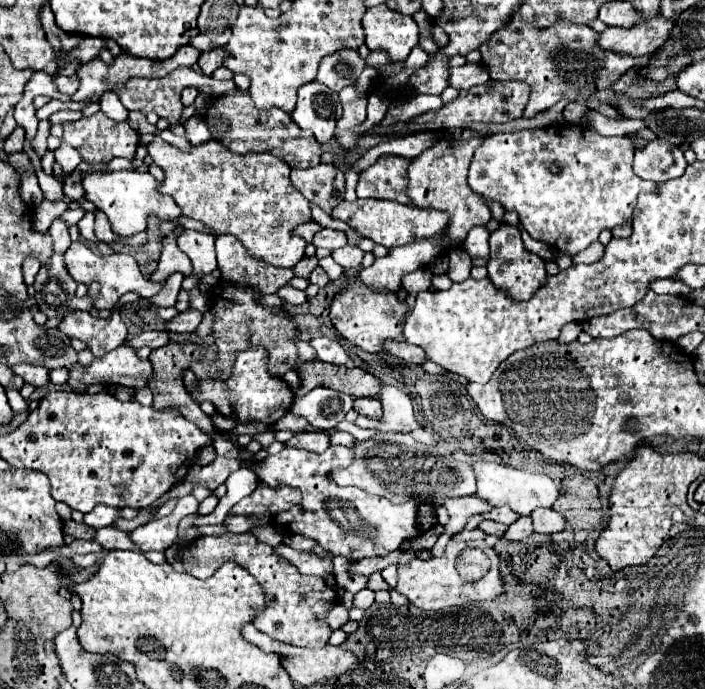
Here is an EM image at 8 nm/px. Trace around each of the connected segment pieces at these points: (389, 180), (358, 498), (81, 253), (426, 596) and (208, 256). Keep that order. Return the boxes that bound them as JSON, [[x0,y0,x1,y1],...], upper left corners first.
[[357,155,411,203],[255,445,417,561],[63,241,163,309],[395,541,503,613],[177,229,217,291]]

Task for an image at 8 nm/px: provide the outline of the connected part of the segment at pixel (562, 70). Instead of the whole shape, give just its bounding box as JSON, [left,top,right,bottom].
[479,21,635,117]

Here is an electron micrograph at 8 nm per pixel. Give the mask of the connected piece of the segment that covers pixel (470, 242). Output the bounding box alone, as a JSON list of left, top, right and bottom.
[465,227,489,257]

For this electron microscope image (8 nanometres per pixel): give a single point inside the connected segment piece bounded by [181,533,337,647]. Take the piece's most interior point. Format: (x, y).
(297, 604)

